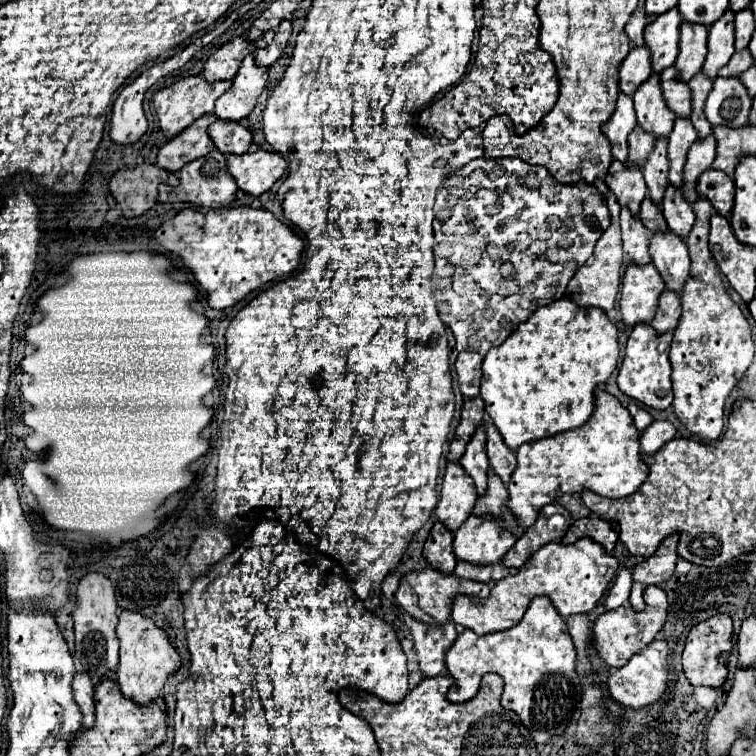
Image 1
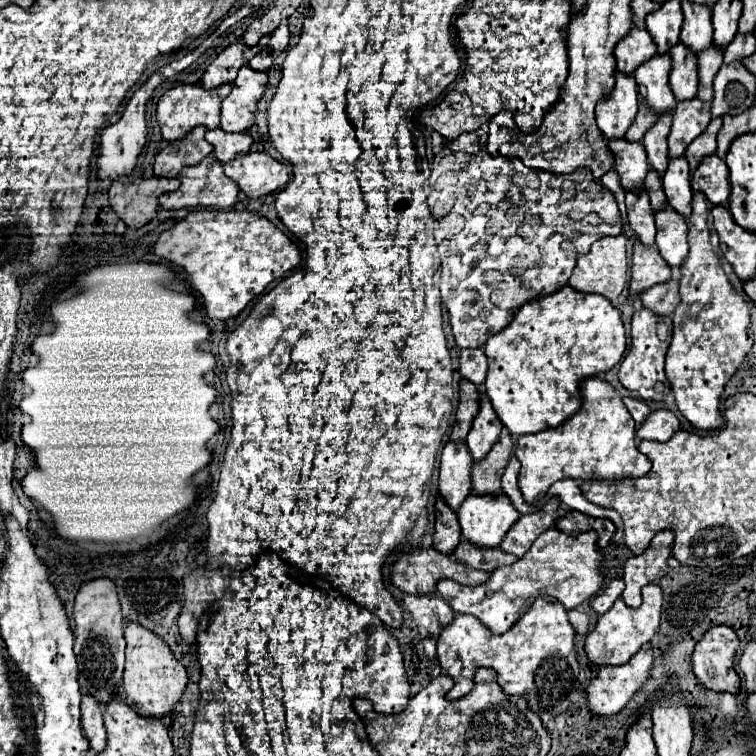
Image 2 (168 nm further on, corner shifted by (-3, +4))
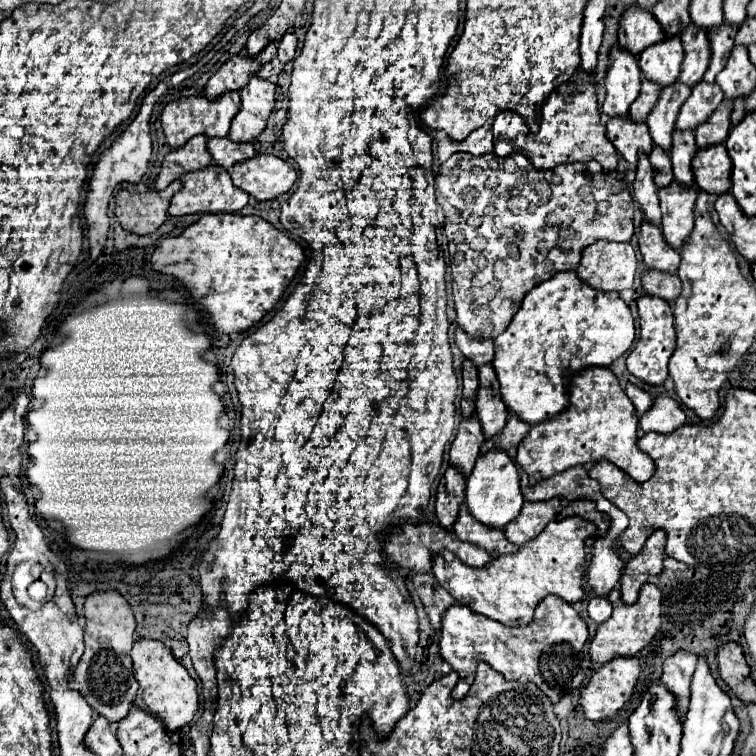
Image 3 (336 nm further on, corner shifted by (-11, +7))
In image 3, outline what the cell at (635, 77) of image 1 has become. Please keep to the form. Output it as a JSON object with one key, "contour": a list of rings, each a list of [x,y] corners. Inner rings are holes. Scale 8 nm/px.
{"contour":[[[628,8],[622,14],[620,30],[618,30],[618,44],[624,50],[630,50],[634,56],[638,56],[644,48],[660,42],[664,36],[660,24],[652,16],[652,12],[640,10],[640,8]]]}

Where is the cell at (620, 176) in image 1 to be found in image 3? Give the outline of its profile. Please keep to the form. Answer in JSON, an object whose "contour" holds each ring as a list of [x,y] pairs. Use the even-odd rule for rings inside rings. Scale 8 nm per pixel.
{"contour":[[[612,118],[606,124],[606,136],[614,144],[614,148],[624,156],[626,162],[632,166],[638,164],[638,154],[644,152],[646,156],[652,150],[652,138],[646,124],[636,124],[630,118]]]}

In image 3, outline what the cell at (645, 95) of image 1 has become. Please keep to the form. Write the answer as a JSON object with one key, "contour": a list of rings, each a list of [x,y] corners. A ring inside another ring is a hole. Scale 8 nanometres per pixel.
{"contour":[[[678,36],[666,38],[640,52],[638,62],[646,80],[658,86],[668,86],[678,80],[680,66],[684,60],[684,48]]]}

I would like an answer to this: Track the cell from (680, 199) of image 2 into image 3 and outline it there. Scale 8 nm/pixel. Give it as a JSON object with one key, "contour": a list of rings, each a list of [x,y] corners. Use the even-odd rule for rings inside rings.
{"contour":[[[674,132],[674,142],[672,142],[672,150],[670,150],[670,160],[672,160],[672,168],[674,168],[674,180],[684,186],[690,188],[694,184],[694,176],[692,176],[692,160],[696,154],[696,142],[694,142],[694,132]]]}

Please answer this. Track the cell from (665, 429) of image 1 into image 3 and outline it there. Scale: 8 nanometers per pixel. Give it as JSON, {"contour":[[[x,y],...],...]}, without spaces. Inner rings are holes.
{"contour":[[[660,396],[652,408],[640,418],[640,428],[644,432],[662,432],[670,434],[686,422],[686,416],[680,404],[670,396]]]}

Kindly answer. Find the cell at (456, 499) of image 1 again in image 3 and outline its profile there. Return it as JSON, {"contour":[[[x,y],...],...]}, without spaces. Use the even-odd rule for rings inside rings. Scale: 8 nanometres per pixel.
{"contour":[[[472,416],[462,420],[458,434],[450,446],[450,466],[456,466],[456,470],[468,478],[478,460],[482,442],[484,442],[484,434],[478,418]]]}

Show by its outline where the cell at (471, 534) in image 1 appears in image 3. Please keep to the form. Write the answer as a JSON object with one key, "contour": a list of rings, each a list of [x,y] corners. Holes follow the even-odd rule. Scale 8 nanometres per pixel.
{"contour":[[[496,450],[496,452],[488,452],[480,456],[466,482],[466,506],[470,514],[488,528],[504,528],[508,522],[512,522],[520,514],[524,504],[518,482],[520,482],[518,468],[506,452]]]}

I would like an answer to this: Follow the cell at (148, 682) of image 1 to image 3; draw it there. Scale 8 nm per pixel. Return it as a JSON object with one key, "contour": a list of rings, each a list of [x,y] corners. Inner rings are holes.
{"contour":[[[138,638],[130,652],[134,660],[134,676],[140,684],[136,694],[136,706],[142,710],[148,710],[152,716],[158,716],[166,730],[174,732],[188,724],[192,716],[198,710],[198,692],[196,692],[196,680],[190,676],[190,672],[174,658],[172,650],[166,648],[158,640],[150,638]]]}

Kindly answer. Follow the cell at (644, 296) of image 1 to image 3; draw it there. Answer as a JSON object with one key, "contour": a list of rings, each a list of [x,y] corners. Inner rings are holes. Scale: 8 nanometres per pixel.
{"contour":[[[644,222],[638,234],[640,252],[644,256],[644,264],[650,270],[660,270],[668,274],[676,274],[676,268],[680,266],[680,254],[678,250],[670,248],[668,242],[662,236],[662,230],[650,222]]]}

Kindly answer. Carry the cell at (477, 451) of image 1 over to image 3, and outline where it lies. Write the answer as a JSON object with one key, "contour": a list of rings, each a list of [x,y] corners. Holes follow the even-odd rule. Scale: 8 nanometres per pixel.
{"contour":[[[484,364],[478,368],[480,388],[476,396],[476,416],[482,424],[484,438],[492,438],[502,432],[504,424],[508,422],[508,408],[500,396],[500,384],[496,380],[496,372],[492,364]]]}

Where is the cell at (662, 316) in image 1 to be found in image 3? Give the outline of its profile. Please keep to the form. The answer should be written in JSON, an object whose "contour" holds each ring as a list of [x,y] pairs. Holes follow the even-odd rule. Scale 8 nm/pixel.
{"contour":[[[644,272],[642,274],[644,292],[650,296],[658,296],[666,302],[674,302],[680,296],[680,278],[676,274],[662,272]]]}

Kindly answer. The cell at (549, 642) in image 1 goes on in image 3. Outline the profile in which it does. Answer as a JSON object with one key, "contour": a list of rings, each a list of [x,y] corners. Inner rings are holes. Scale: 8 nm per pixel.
{"contour":[[[546,596],[530,624],[510,628],[492,618],[472,612],[468,606],[454,604],[444,612],[442,618],[442,638],[440,656],[458,672],[460,680],[452,690],[456,700],[464,698],[470,690],[478,662],[488,662],[506,680],[528,680],[534,682],[552,704],[556,704],[564,694],[578,686],[578,676],[582,674],[582,648],[588,640],[586,622],[578,612],[558,596]]]}

